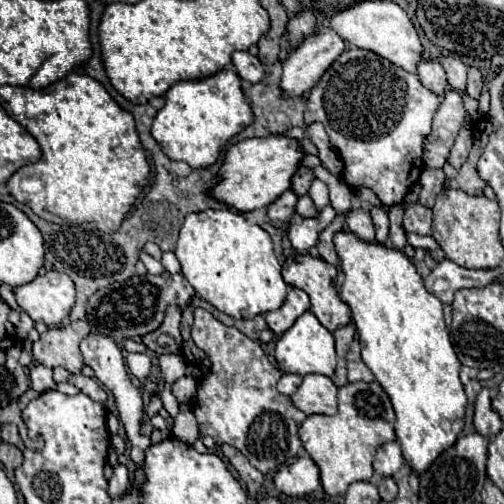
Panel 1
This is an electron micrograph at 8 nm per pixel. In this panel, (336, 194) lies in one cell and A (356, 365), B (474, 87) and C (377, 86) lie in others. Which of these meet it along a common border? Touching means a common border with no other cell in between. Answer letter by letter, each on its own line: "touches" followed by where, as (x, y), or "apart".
A: apart
B: apart
C: touches (346, 184)

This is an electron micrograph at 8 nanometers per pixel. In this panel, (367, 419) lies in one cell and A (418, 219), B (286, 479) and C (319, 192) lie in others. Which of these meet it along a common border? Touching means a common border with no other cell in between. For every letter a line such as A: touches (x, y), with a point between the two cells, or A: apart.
A: apart
B: touches (317, 467)
C: apart

